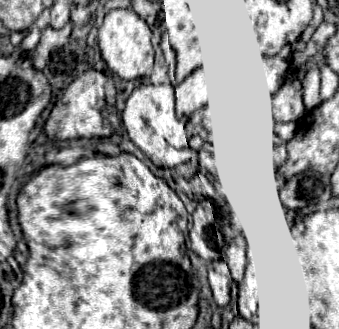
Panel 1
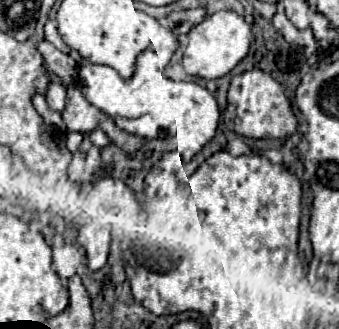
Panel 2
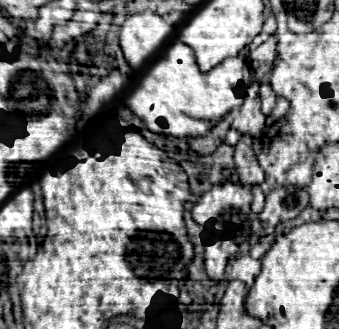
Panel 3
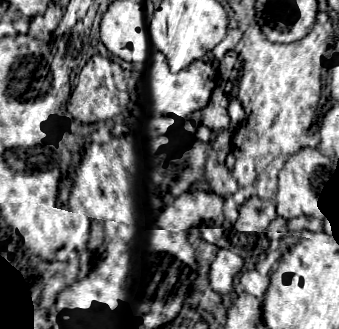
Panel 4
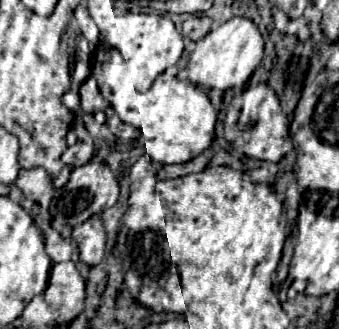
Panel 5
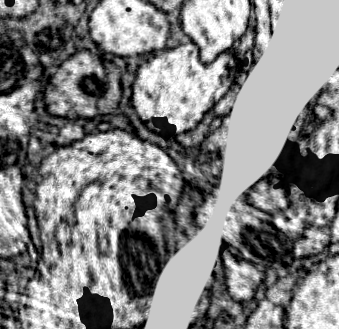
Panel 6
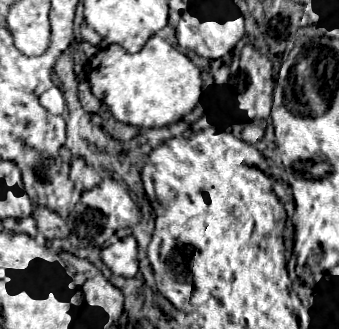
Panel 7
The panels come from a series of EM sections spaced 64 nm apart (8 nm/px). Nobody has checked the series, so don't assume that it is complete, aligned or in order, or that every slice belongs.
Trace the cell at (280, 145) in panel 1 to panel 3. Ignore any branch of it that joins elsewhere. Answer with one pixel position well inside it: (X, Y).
(248, 167)

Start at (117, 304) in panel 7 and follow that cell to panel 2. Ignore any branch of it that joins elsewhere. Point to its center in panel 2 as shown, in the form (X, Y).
(70, 326)

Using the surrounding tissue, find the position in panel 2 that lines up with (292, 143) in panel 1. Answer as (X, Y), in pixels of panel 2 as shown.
(66, 153)

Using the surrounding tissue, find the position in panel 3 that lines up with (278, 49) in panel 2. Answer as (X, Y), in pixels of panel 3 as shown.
(89, 46)

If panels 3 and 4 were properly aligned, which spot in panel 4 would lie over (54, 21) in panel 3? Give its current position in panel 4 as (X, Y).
(57, 14)

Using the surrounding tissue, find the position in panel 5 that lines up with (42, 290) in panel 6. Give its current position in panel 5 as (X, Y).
(271, 322)

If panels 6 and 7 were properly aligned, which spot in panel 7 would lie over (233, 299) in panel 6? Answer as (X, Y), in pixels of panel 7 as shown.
(132, 274)

